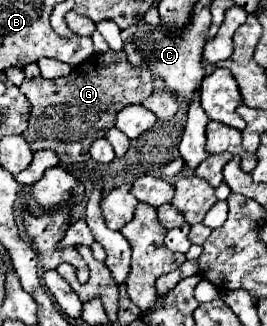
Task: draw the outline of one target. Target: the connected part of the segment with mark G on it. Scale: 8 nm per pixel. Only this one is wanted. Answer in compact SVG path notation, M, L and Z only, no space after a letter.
M107 50L105 54L95 54L85 60L65 78L25 78L19 90L31 102L29 126L23 132L31 150L53 150L57 152L61 166L73 166L91 158L89 146L113 128L117 110L125 104L141 104L147 96L151 96L153 74L143 68L129 66L125 52Z

